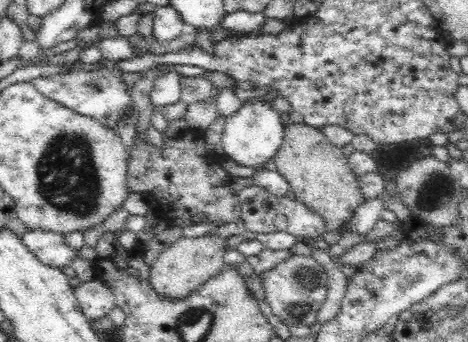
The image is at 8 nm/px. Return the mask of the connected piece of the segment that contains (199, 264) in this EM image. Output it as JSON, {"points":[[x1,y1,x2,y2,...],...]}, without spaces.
{"points":[[213,231,195,237,182,235,173,244,164,248,153,261,148,278,156,293,168,299,184,299,190,291,194,291,204,281,214,277,225,265,224,254,228,250,227,239,228,237,213,233]]}

